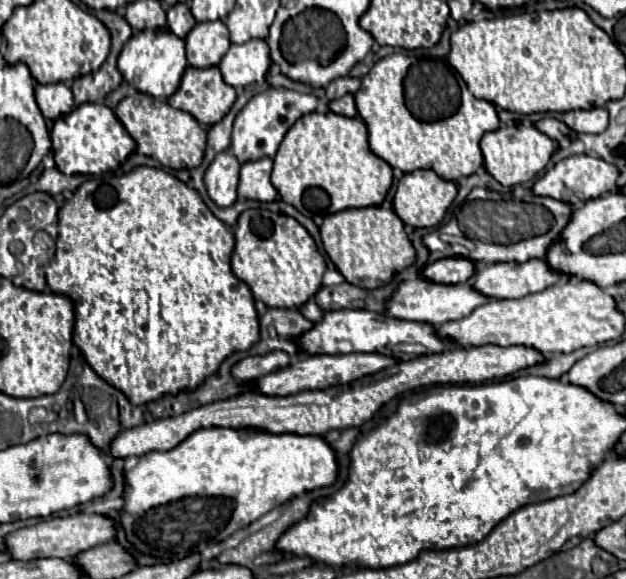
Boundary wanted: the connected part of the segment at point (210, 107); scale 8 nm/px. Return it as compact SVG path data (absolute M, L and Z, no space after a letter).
M187 67L181 87L167 99L167 103L175 109L191 113L201 125L211 127L229 113L235 97L235 89L223 81L217 67Z

